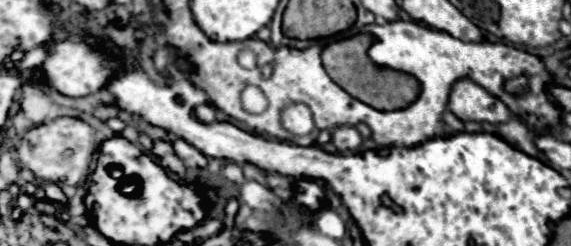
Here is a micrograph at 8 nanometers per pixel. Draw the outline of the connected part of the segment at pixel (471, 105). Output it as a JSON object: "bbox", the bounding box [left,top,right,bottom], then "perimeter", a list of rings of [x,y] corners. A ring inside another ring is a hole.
{"bbox":[448,78,498,122],"perimeter":[[[460,78],[450,90],[448,108],[462,120],[474,122],[492,122],[492,110],[498,104],[498,98],[484,90],[480,84],[470,78]]]}

